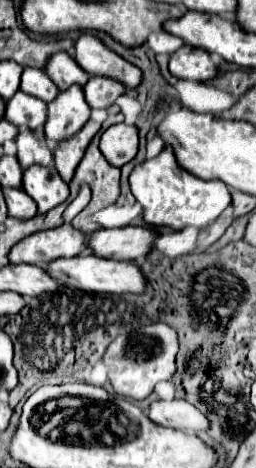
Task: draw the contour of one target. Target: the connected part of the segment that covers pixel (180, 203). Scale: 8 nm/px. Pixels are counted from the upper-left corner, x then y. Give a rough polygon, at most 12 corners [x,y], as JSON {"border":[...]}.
{"border":[[170,147],[132,171],[156,229],[204,229],[230,205],[222,181],[178,165]]}

